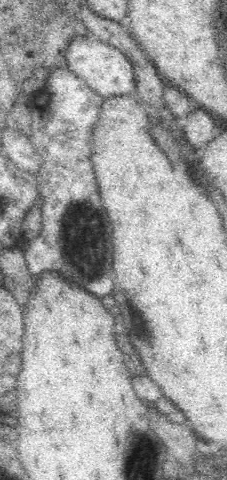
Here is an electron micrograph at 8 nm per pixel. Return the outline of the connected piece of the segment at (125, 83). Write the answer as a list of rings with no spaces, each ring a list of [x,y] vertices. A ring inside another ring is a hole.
[[[91,36],[74,37],[67,47],[66,61],[68,69],[83,79],[94,92],[102,95],[102,98],[133,95],[136,92],[132,64],[116,47],[97,41]]]

